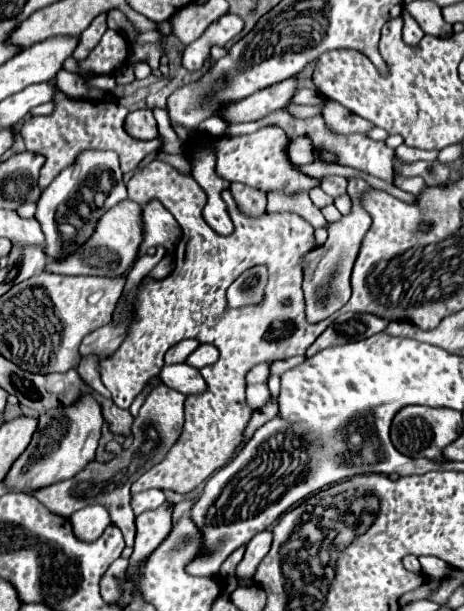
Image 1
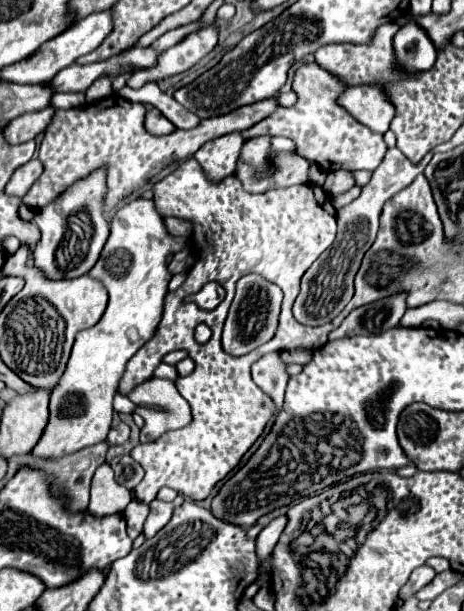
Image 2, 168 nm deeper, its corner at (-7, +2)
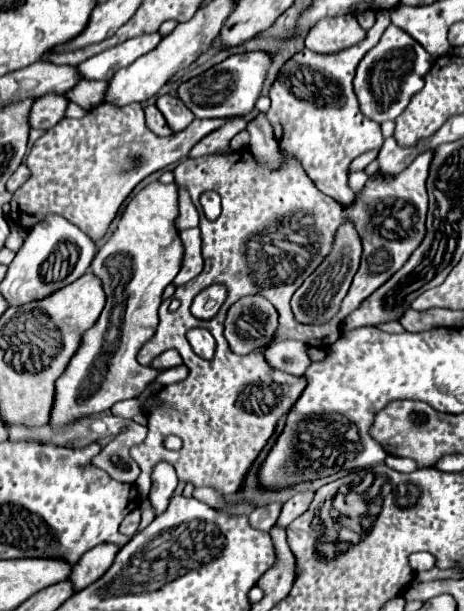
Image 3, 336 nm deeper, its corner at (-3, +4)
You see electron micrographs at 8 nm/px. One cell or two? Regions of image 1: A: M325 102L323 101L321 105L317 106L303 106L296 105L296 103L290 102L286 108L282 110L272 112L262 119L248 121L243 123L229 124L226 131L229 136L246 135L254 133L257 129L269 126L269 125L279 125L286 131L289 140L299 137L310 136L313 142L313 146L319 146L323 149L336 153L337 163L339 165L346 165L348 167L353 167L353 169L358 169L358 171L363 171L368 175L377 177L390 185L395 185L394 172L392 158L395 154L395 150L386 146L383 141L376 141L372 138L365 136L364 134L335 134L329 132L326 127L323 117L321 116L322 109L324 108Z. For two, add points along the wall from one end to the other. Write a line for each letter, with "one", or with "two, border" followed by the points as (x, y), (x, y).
A: two, border (285, 108), (291, 116), (296, 118), (320, 116)

